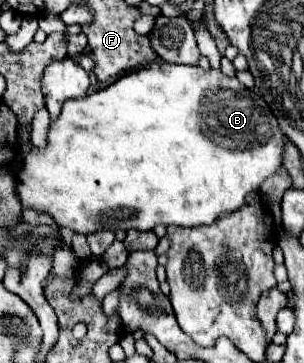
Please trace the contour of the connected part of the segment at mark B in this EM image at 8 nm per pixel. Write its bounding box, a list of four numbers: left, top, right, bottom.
[17,61,283,233]

